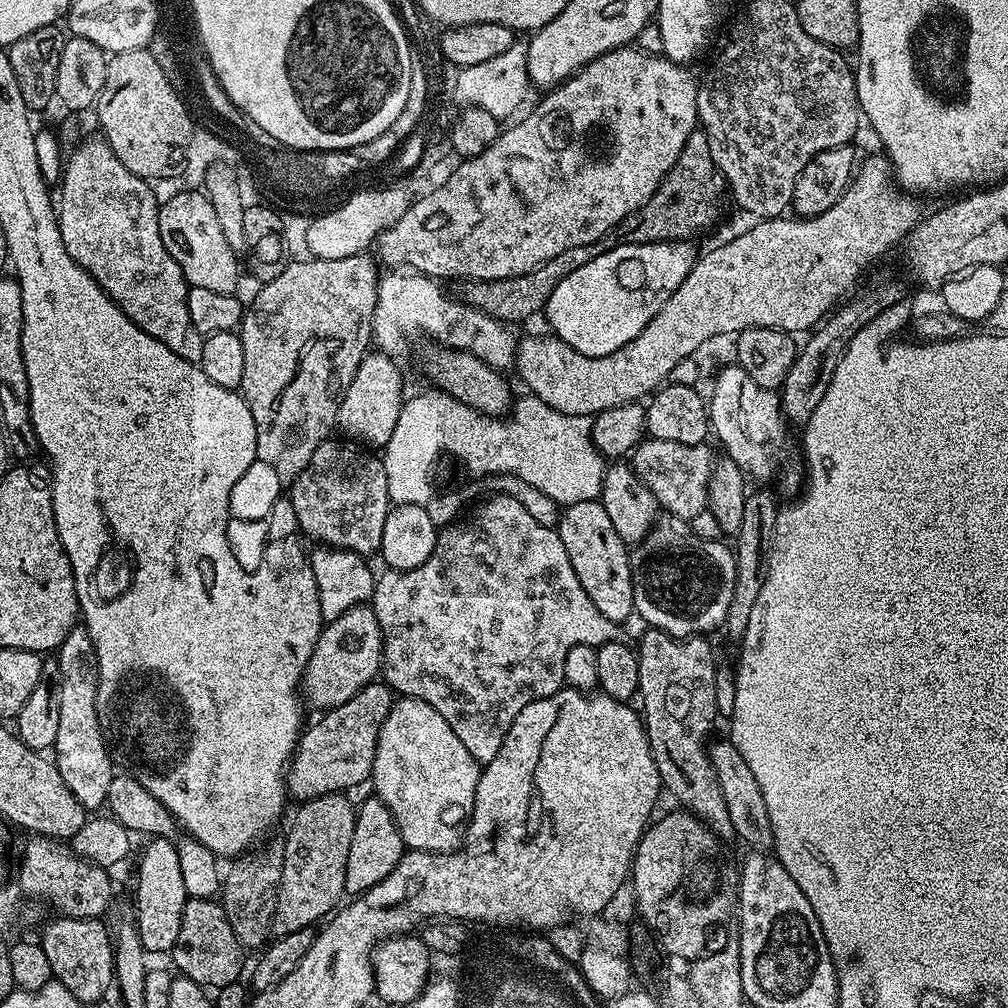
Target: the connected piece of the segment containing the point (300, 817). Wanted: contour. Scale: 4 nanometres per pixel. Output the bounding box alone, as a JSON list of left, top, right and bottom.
[274,792,356,933]

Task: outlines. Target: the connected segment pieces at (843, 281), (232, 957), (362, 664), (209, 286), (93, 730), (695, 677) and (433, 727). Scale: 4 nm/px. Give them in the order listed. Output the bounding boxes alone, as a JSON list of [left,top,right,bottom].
[[514,154,922,417],[170,899,240,990],[302,606,384,710],[158,191,240,294],[54,627,114,810],[638,627,734,842],[370,696,482,854]]

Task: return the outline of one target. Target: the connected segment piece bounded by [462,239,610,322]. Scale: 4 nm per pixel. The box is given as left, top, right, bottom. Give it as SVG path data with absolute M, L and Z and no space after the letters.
M607 239L596 240L593 244L586 246L574 246L562 254L558 254L553 260L548 260L542 266L538 266L533 272L527 272L514 278L505 280L473 280L467 285L468 288L462 295L463 303L469 304L471 308L477 308L487 316L493 316L495 320L509 322L508 320L528 320L535 312L539 313L547 304L550 294L554 294L554 286L566 278L578 266L586 266L598 254L606 254L610 247Z

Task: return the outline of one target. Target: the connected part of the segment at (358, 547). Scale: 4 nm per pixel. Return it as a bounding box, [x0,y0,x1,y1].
[290,438,390,558]

